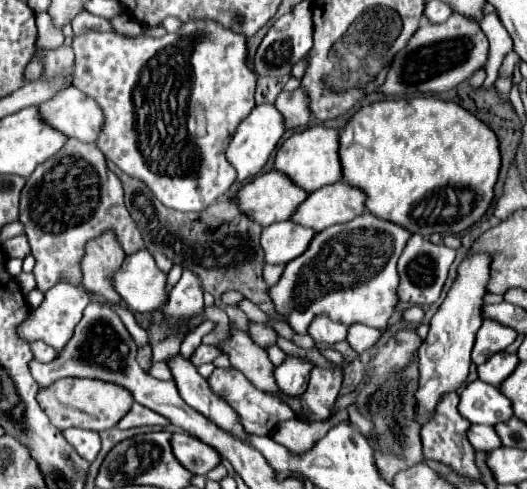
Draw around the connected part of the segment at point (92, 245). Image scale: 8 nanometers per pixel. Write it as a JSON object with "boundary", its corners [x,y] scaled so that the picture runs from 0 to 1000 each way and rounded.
{"boundary":[[[195,479],[165,499],[161,524],[154,532],[157,589],[173,601],[203,609],[207,618],[226,618],[233,630],[245,634],[245,626],[211,585],[211,564],[218,560],[218,552],[226,552],[237,528],[233,511],[226,507],[226,495],[218,495],[211,479]]]}

